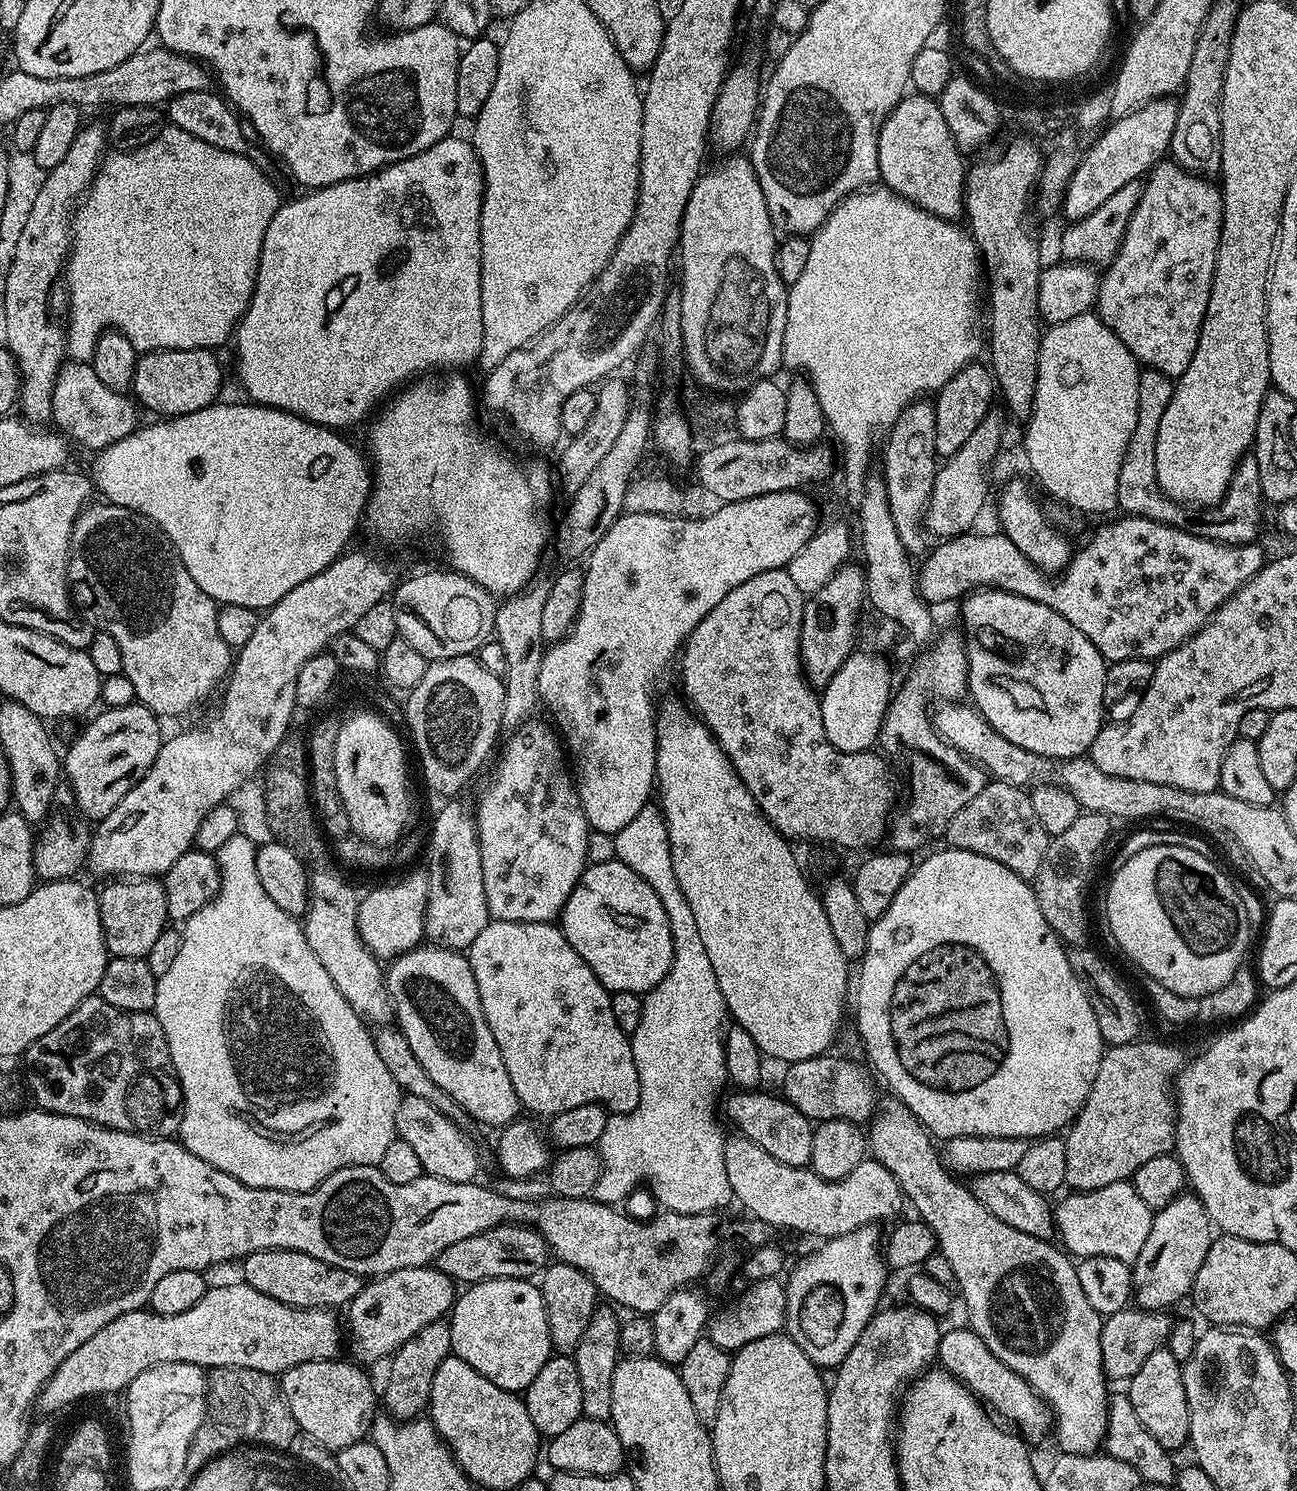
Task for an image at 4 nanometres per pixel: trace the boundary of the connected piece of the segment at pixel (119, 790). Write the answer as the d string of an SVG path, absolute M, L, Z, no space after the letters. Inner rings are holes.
M120 702L105 708L108 708L105 712L97 711L91 717L93 720L77 734L68 753L65 751L62 756L62 772L66 783L74 790L77 809L92 822L107 818L110 810L130 794L146 770L154 766L162 743L161 721L146 705Z

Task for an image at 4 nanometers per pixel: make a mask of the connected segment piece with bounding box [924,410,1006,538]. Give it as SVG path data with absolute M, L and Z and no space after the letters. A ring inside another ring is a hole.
M989 410L982 422L978 422L978 430L974 430L970 442L937 467L934 490L930 494L928 511L924 513L924 524L933 537L951 538L971 533L976 519L983 514L984 503L988 500L988 467L992 464L992 456L1001 455L1000 438L1006 423L1005 413L996 411Z

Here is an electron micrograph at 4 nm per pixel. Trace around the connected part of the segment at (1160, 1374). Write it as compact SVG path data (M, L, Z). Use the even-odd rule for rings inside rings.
M1168 1347L1154 1350L1146 1362L1127 1381L1126 1394L1134 1406L1134 1414L1138 1414L1138 1422L1150 1435L1164 1448L1177 1450L1189 1443L1188 1431L1190 1430L1190 1410L1186 1406L1186 1386L1184 1385L1184 1369Z

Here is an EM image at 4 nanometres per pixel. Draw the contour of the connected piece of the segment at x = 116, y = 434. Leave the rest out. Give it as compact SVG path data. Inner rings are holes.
M91 363L61 364L54 382L51 423L57 424L55 427L69 441L77 440L82 447L93 450L110 446L136 431L138 427L136 412L138 413L137 405L125 393L110 390L110 386L105 386L98 379L98 374L94 374Z

